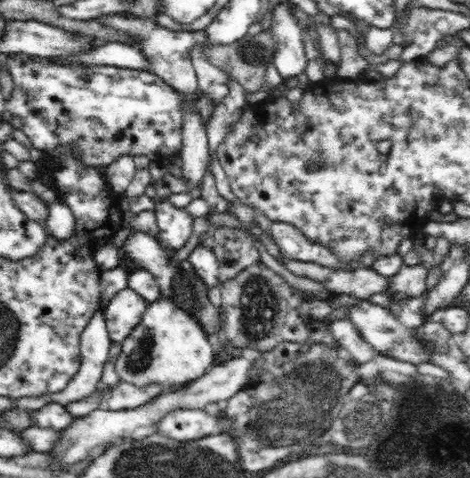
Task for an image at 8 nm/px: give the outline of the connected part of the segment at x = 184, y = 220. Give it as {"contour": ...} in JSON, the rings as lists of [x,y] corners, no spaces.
{"contour":[[[158,200],[152,213],[159,228],[159,235],[156,237],[171,250],[184,248],[194,224],[194,219],[186,209],[177,208],[169,201]]]}

